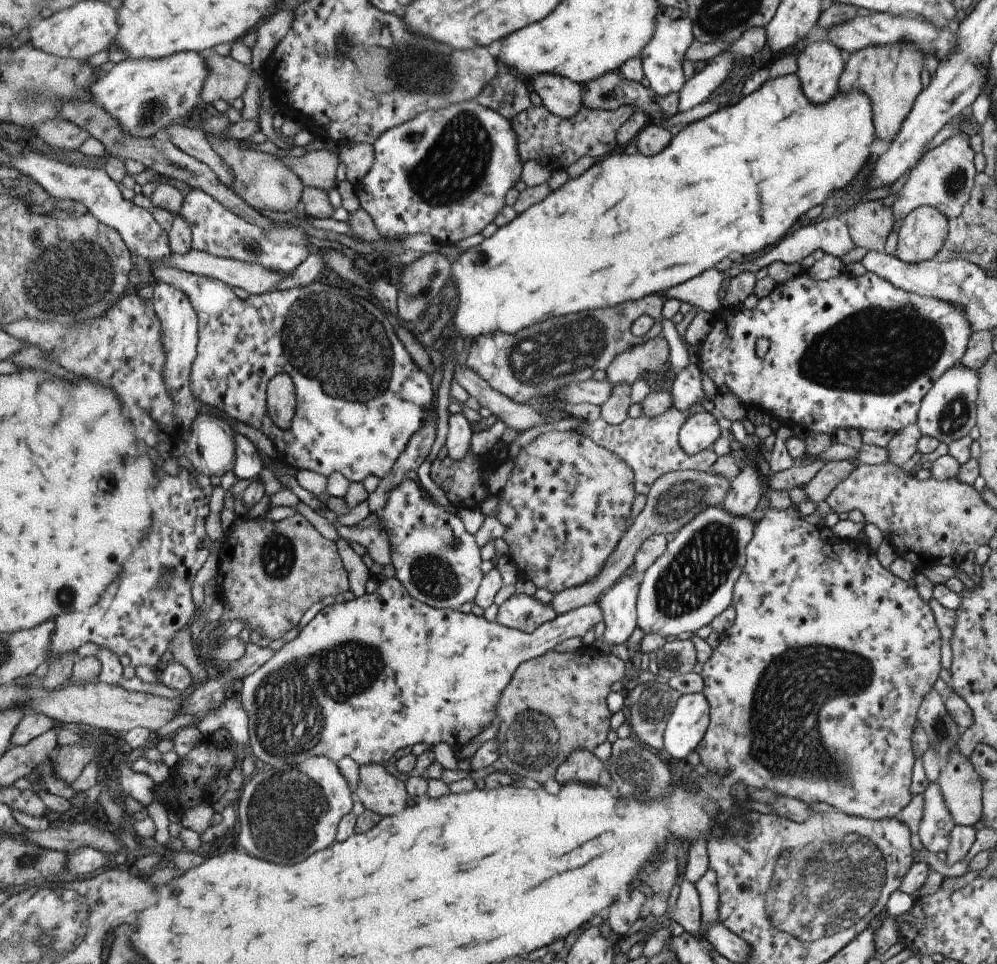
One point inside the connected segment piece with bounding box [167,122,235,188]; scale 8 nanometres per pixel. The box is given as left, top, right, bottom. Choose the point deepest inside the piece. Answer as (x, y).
(194, 141)

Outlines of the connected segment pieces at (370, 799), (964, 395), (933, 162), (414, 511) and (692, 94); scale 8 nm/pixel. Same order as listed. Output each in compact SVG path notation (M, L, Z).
M387 764L361 766L361 784L357 790L357 800L371 812L387 816L399 816L411 804L407 782L389 774Z
M961 364L945 370L923 396L921 408L917 412L917 426L923 436L931 436L937 442L949 444L969 434L969 430L977 424L977 396L979 396L979 372Z
M957 132L937 148L927 150L923 158L913 166L907 182L903 184L903 188L897 194L897 200L891 206L893 218L895 220L905 218L907 214L911 214L915 208L921 208L921 206L933 206L949 220L957 218L963 212L965 202L969 200L971 188L975 186L975 176L977 176L975 152L971 150L963 132Z
M403 480L389 496L383 510L377 512L379 524L393 544L393 566L395 576L407 586L409 594L439 610L457 610L465 602L475 602L479 590L485 582L481 564L481 544L477 544L475 534L467 532L463 520L447 512L435 498L431 498L421 484L413 480Z
M721 52L715 56L701 72L697 72L693 78L689 78L683 88L677 92L679 94L679 112L687 112L711 96L711 92L727 78L729 70L735 68L737 56L733 52Z

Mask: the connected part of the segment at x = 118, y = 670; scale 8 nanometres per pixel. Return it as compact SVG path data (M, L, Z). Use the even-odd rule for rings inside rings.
M89 642L89 644L83 644L77 654L75 654L75 660L79 658L99 658L103 662L103 672L99 676L99 684L111 684L111 686L119 686L123 678L123 666L127 660L123 660L119 654L115 654L113 650L101 646L101 644L95 644L95 642Z

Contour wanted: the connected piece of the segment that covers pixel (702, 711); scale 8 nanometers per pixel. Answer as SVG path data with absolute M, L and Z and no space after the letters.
M685 694L671 708L663 730L663 748L669 756L685 760L697 748L709 726L709 702L701 694Z

